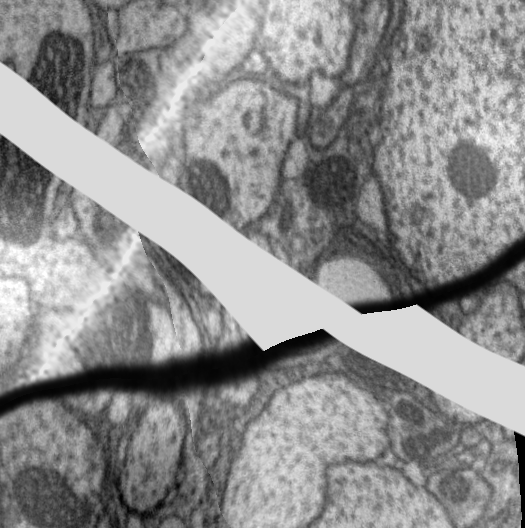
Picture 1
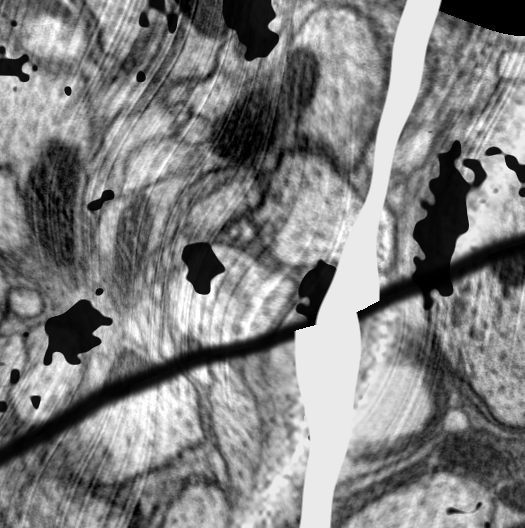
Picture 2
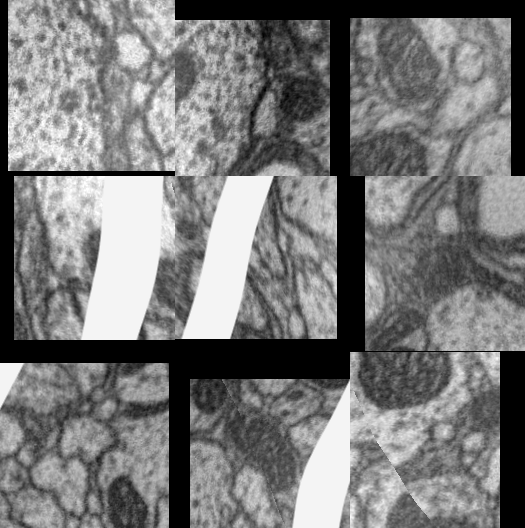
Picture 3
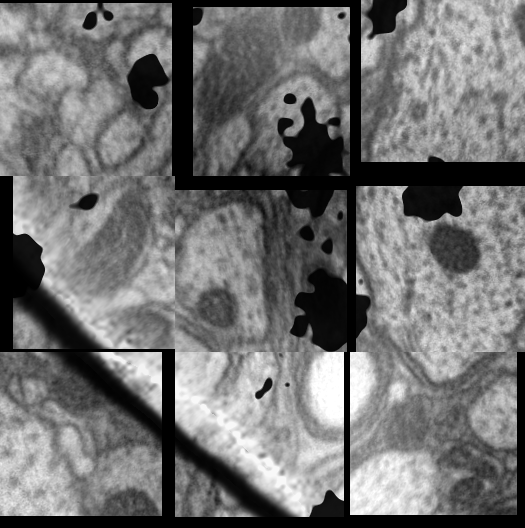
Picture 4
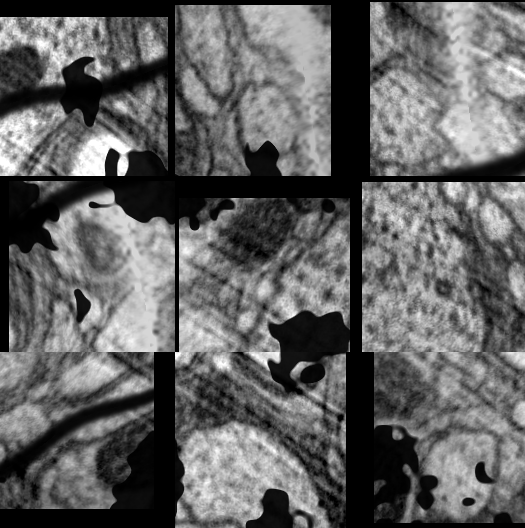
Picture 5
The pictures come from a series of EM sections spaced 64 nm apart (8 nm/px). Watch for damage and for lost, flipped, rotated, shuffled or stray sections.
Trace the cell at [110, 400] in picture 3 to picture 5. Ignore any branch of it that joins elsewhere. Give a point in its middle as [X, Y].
[37, 391]

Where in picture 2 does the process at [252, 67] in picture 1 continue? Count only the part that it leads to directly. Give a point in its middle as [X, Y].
[244, 232]

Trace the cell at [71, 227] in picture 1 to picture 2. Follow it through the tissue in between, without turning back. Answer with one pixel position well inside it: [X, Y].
[95, 272]

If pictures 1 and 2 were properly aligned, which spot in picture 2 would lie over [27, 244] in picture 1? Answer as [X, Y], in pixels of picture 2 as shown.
[77, 288]

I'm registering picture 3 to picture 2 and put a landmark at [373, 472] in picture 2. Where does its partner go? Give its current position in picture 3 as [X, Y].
[509, 268]

